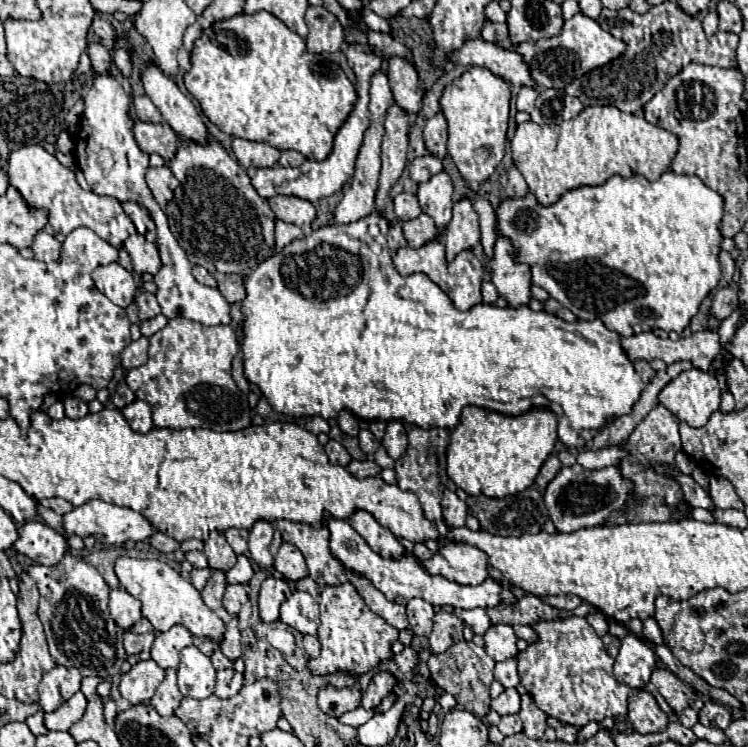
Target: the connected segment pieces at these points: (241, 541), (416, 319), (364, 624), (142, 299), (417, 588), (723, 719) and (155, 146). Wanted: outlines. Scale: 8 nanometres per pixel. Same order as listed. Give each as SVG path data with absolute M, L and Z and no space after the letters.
M228 528L224 534L226 534L226 540L236 554L248 554L248 530Z
M372 212L370 216L352 222L352 224L330 224L322 226L308 236L290 242L284 250L266 258L250 276L244 278L246 298L242 300L242 366L244 376L256 384L262 394L266 396L268 404L286 416L320 416L324 420L336 418L340 410L350 410L358 418L364 420L404 420L408 424L416 424L420 428L446 428L452 430L458 424L460 412L464 406L474 404L486 410L494 410L506 416L520 416L526 414L530 408L550 408L558 416L558 440L568 448L580 448L586 444L586 432L596 434L600 432L610 420L630 414L634 402L640 398L644 390L644 382L640 374L634 370L634 364L626 356L624 348L620 346L620 334L610 332L600 320L586 322L564 322L548 312L534 312L528 306L520 308L496 308L492 304L478 304L466 312L454 308L452 300L426 276L426 274L412 274L402 278L390 258L384 230L388 230L388 222L378 214Z
M346 582L338 586L326 586L320 596L322 624L318 628L318 638L322 644L322 654L308 662L312 674L334 674L336 670L344 670L354 676L360 676L372 670L382 660L392 658L390 644L398 640L398 630L386 624L378 614L374 614L366 606L354 584Z
M150 292L138 294L136 304L138 304L138 310L140 310L140 320L150 320L150 318L160 314L160 304L158 304L156 296L150 294Z
M326 512L322 526L330 530L330 540L328 540L328 548L332 552L332 556L350 572L358 572L362 578L370 580L390 602L396 604L408 604L412 598L422 598L426 602L430 602L432 606L452 606L452 608L464 608L464 610L472 610L472 608L492 608L498 606L502 602L502 584L496 582L494 578L484 580L478 586L462 586L458 582L450 582L444 576L430 576L422 562L418 562L414 556L400 556L398 560L394 558L382 558L380 554L376 554L366 540L346 522L346 520L338 520L334 516L330 516Z
M708 700L704 704L704 708L700 710L700 724L704 724L704 726L716 726L718 728L718 724L714 724L714 722L718 722L718 724L730 724L732 716L730 716L730 712L722 704Z
M142 120L134 122L134 138L146 154L158 154L166 162L174 158L176 144L178 144L178 134L168 126L168 124L148 124Z

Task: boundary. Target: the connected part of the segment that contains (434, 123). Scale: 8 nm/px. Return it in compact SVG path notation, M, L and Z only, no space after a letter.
M438 112L434 118L430 118L430 120L426 122L426 128L424 128L426 150L428 150L432 156L444 158L444 156L446 156L446 140L448 140L446 120L444 120L442 112Z

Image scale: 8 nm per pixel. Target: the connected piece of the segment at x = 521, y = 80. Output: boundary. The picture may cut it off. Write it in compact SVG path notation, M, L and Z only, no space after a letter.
M482 38L466 40L466 44L458 50L454 50L448 58L456 66L488 68L492 74L500 76L502 80L506 80L510 84L538 88L538 84L534 84L534 80L530 76L530 70L526 68L526 62L522 60L522 56L518 52L504 50Z

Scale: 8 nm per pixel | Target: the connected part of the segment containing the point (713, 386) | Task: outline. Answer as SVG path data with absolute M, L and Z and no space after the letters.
M690 368L678 374L660 390L660 404L664 404L682 422L700 428L720 408L720 384L716 376Z

